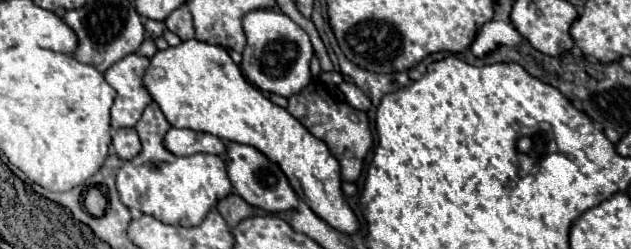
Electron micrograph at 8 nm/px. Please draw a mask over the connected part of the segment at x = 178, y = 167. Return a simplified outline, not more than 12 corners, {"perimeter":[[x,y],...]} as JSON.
{"perimeter":[[150,103],[116,189],[128,209],[194,227],[232,193],[222,157],[178,157]]}

